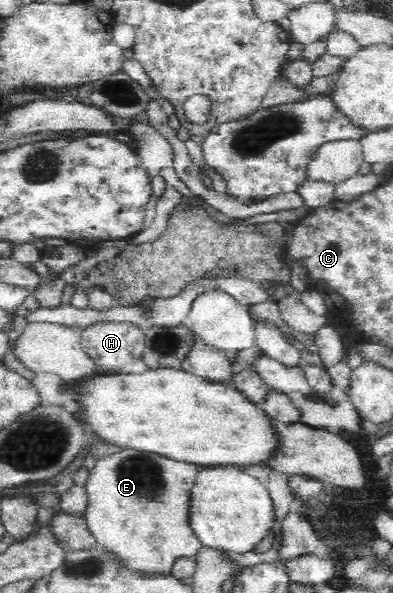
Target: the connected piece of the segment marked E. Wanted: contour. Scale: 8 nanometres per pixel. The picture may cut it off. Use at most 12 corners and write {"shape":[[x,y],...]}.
{"shape":[[136,449],[99,459],[88,529],[132,569],[170,574],[203,546],[200,470]]}

